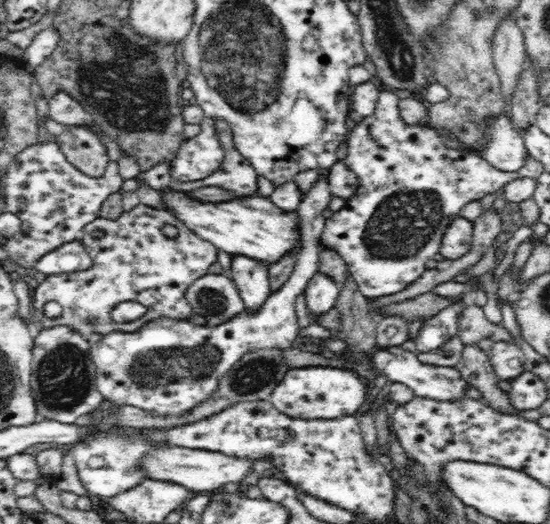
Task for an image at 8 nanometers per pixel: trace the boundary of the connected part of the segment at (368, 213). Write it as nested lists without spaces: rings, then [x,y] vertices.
[[[381,87],[374,114],[364,117],[357,124],[351,124],[351,130],[346,137],[348,153],[343,161],[358,177],[358,188],[356,192],[354,192],[354,196],[350,196],[340,209],[334,211],[332,217],[325,219],[325,229],[321,232],[321,248],[331,248],[344,259],[352,279],[354,279],[354,282],[356,282],[356,285],[360,288],[360,293],[362,293],[367,300],[396,294],[396,292],[408,288],[412,282],[416,282],[418,277],[422,276],[422,273],[426,270],[424,264],[426,264],[430,258],[434,258],[434,255],[439,252],[439,246],[443,234],[446,232],[446,228],[449,227],[449,224],[454,218],[458,218],[462,208],[464,208],[466,204],[472,202],[472,200],[480,200],[484,198],[484,196],[488,196],[488,194],[500,190],[500,188],[503,188],[503,186],[506,186],[509,182],[512,182],[512,180],[521,177],[518,171],[504,172],[501,169],[494,168],[484,157],[476,152],[466,151],[466,149],[454,149],[446,146],[440,134],[432,127],[426,126],[425,123],[421,125],[406,124],[406,122],[402,120],[402,117],[400,117],[400,109],[398,109],[399,100],[400,98],[396,96],[393,90]]]

